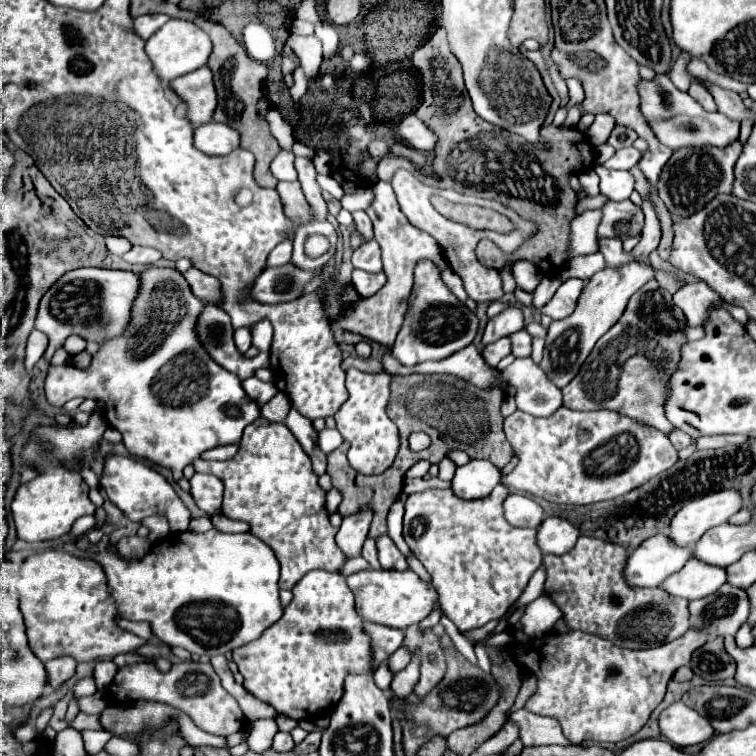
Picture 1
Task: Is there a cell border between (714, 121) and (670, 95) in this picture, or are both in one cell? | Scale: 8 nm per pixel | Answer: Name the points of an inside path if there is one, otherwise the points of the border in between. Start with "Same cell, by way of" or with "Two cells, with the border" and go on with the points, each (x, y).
Same cell, by way of (692, 110)

